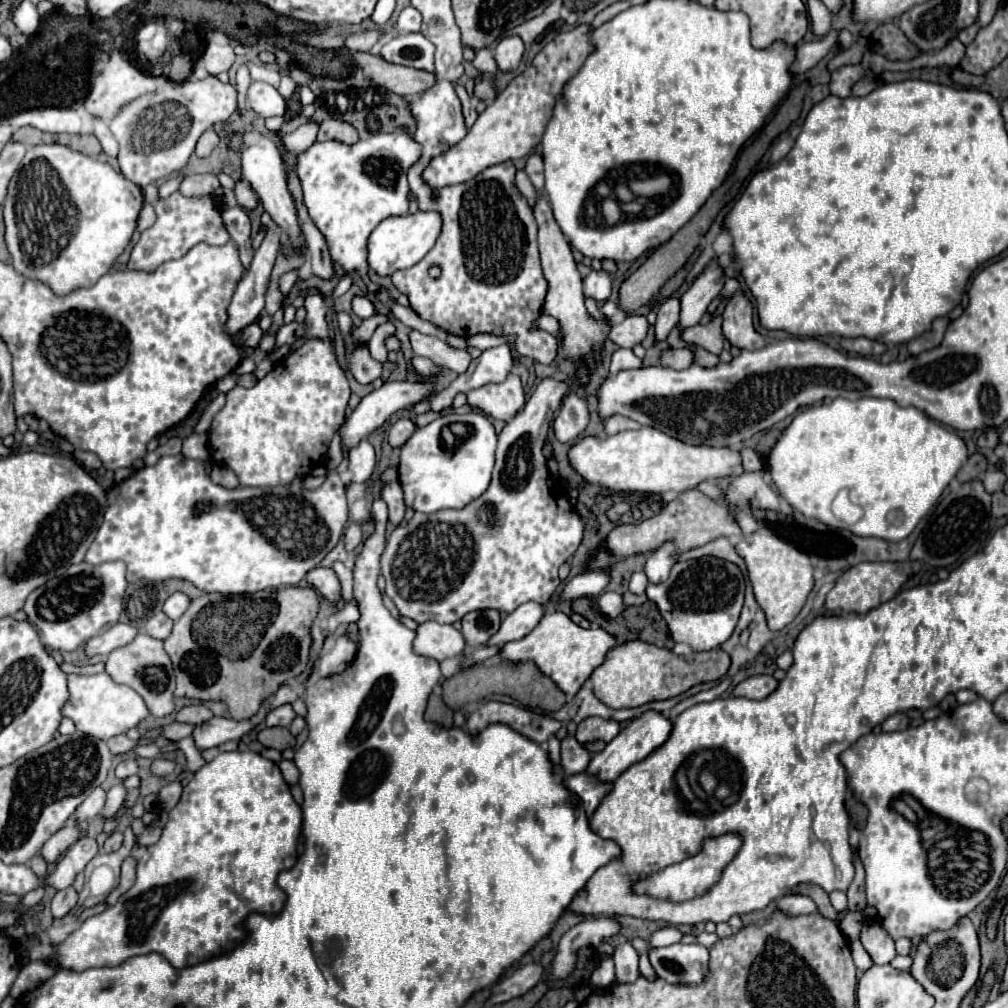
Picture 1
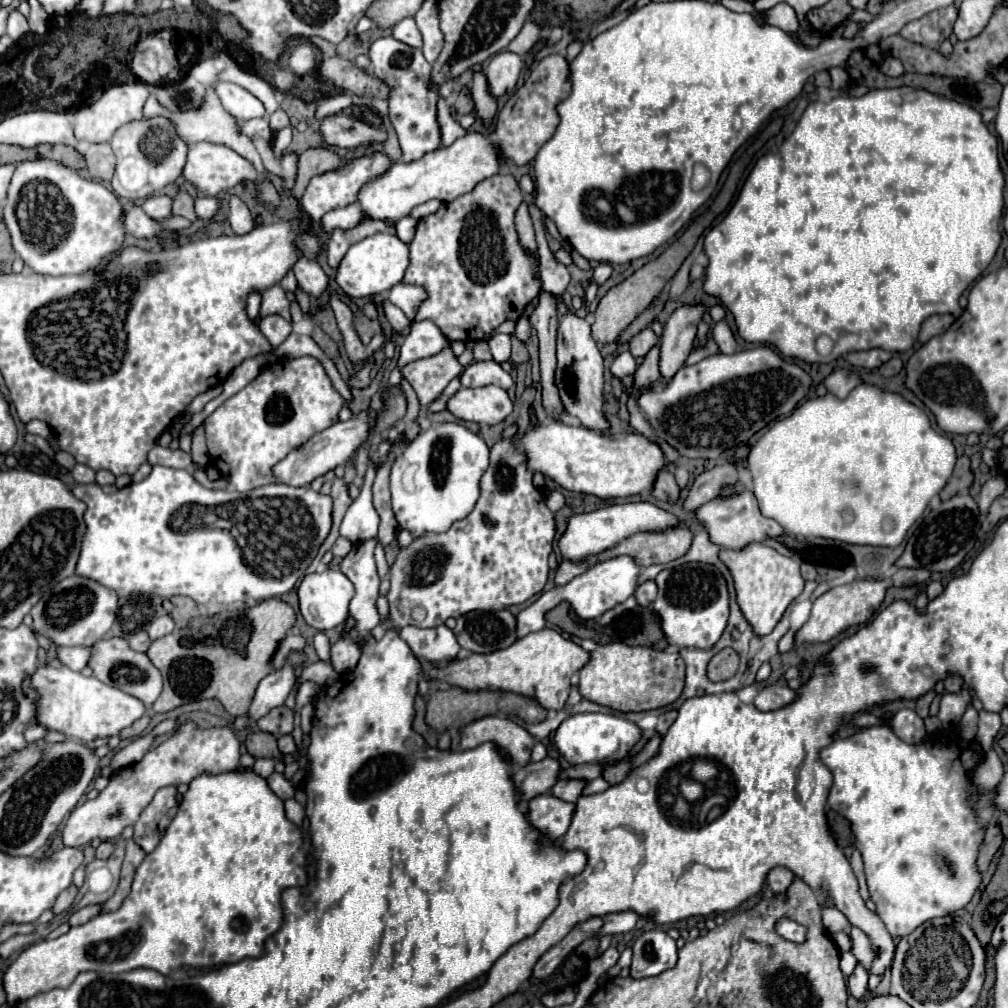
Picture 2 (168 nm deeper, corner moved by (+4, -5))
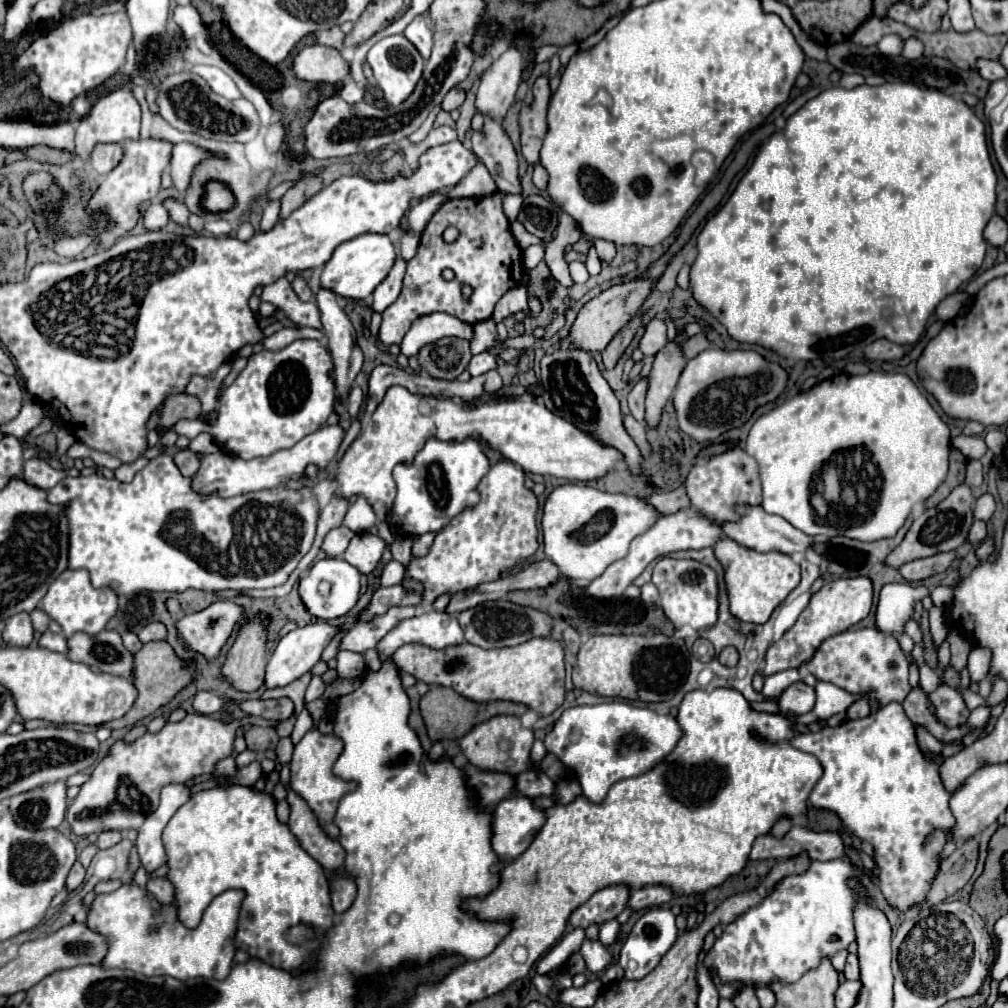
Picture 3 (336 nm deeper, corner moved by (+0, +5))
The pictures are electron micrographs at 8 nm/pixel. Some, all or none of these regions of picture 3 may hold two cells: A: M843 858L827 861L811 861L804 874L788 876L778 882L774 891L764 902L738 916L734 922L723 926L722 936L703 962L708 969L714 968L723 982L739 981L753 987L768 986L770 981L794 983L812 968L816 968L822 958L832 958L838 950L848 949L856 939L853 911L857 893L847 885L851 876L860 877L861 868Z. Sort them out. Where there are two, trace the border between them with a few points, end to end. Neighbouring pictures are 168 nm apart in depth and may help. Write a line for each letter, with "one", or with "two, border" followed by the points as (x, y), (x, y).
A: one

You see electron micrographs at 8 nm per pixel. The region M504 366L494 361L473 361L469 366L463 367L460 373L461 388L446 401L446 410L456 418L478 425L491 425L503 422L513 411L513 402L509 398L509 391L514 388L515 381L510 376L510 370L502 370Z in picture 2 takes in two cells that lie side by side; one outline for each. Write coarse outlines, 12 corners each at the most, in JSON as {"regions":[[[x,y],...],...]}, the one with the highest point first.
{"regions":[[[493,359],[473,361],[459,375],[461,387],[494,385],[510,391],[510,370]],[[461,387],[446,401],[460,420],[498,425],[513,411],[508,390]]]}

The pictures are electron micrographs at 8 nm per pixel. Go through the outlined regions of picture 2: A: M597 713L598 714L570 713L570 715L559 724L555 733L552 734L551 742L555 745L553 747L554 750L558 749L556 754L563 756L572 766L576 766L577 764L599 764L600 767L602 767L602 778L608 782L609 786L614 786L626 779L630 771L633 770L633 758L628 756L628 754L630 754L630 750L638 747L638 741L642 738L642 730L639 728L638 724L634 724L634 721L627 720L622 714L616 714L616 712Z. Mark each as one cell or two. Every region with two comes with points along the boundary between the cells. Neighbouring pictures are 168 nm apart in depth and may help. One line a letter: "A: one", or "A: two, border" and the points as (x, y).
A: one

